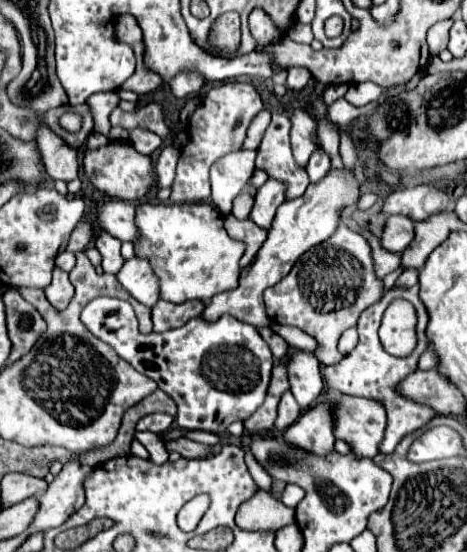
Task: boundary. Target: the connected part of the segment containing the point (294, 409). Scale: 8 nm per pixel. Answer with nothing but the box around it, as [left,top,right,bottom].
[274,391,302,431]

